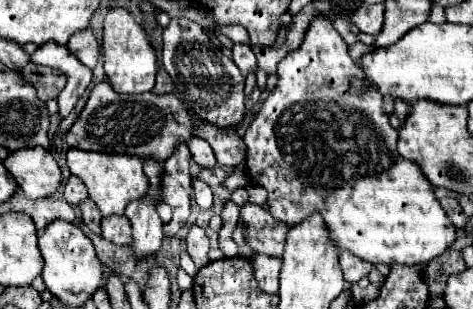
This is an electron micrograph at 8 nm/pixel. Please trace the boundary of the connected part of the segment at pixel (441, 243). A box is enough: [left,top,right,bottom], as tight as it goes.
[244,18,456,266]

